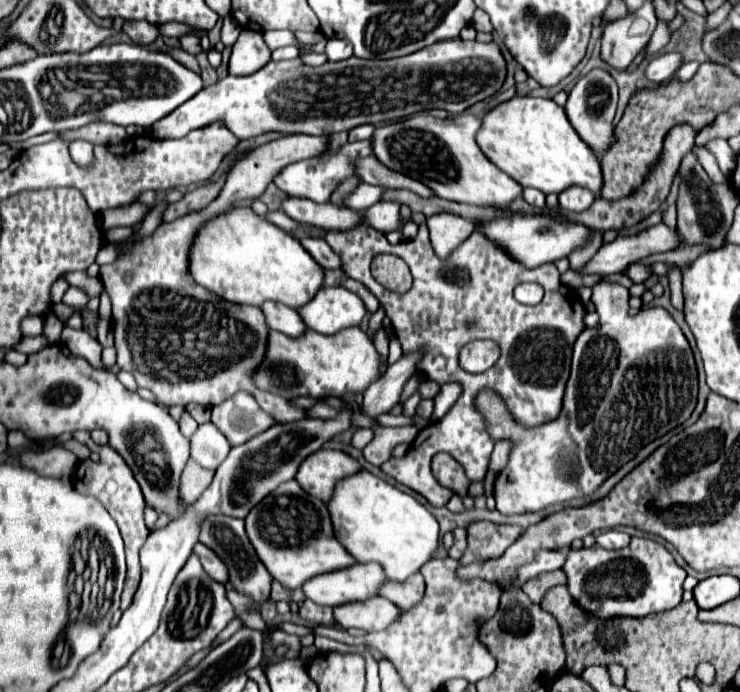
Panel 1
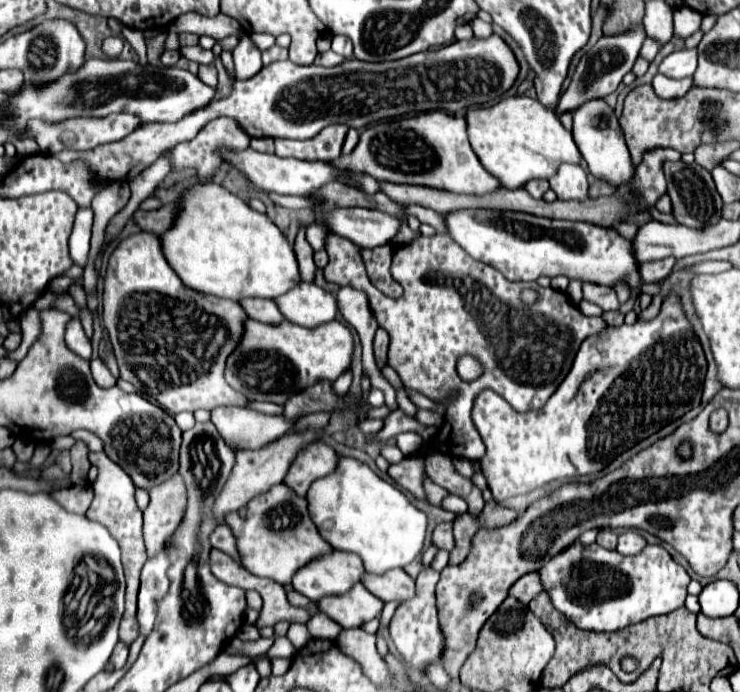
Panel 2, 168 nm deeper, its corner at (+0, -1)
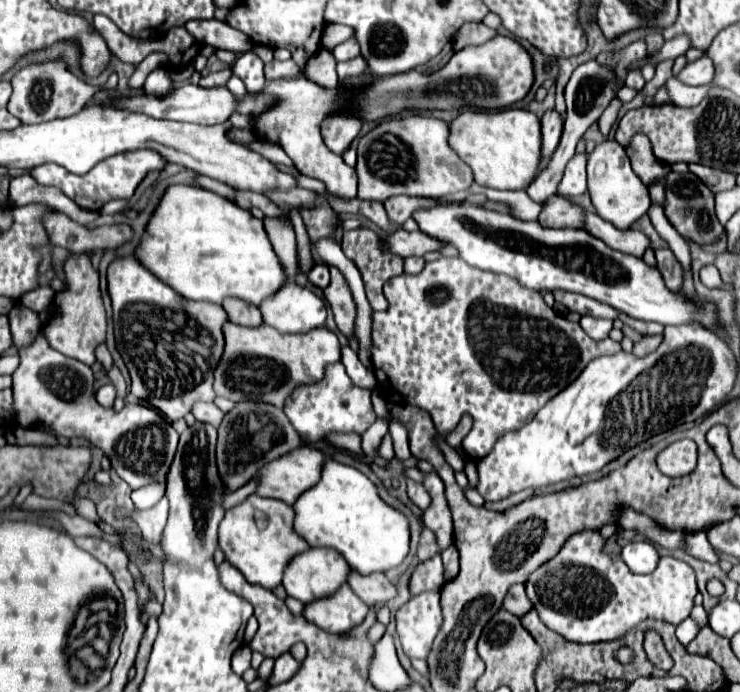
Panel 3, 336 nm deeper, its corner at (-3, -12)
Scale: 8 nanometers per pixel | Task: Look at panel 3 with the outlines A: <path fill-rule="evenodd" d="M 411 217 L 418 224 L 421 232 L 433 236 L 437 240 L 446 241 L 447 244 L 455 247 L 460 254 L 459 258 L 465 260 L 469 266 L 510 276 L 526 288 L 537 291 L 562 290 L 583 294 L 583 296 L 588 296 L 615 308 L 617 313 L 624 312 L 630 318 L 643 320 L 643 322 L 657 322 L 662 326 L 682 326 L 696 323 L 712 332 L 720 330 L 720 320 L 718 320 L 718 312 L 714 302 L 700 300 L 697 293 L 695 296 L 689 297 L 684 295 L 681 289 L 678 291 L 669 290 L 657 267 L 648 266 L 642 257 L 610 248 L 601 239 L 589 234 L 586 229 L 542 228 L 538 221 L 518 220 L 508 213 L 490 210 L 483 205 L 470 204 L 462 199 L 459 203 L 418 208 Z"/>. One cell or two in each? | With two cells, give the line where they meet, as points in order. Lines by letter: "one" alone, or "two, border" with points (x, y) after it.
A: one

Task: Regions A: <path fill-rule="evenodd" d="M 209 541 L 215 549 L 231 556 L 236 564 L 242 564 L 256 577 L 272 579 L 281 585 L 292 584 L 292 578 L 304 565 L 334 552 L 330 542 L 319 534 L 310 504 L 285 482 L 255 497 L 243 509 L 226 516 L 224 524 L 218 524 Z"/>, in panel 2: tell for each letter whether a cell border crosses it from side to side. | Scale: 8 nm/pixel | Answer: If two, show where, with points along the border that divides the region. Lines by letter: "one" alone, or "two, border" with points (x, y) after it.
A: two, border (224, 524), (229, 527), (234, 535), (242, 563)

